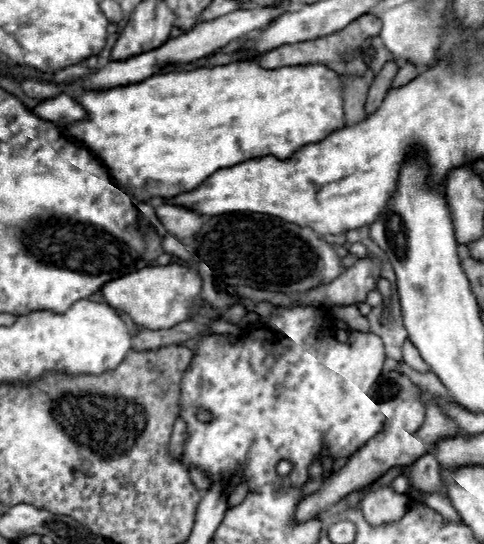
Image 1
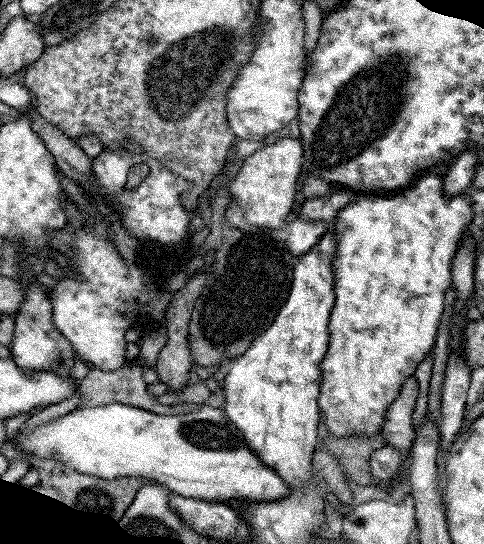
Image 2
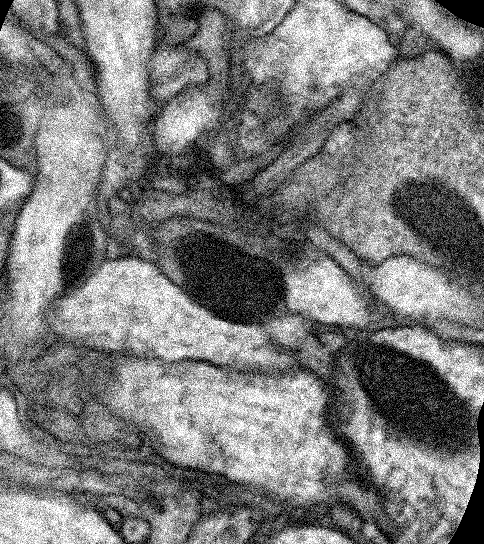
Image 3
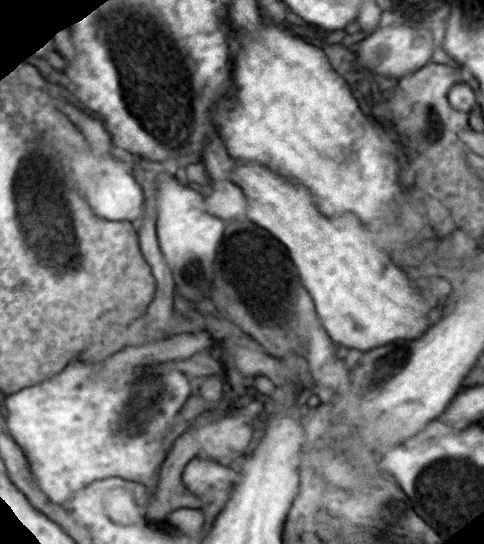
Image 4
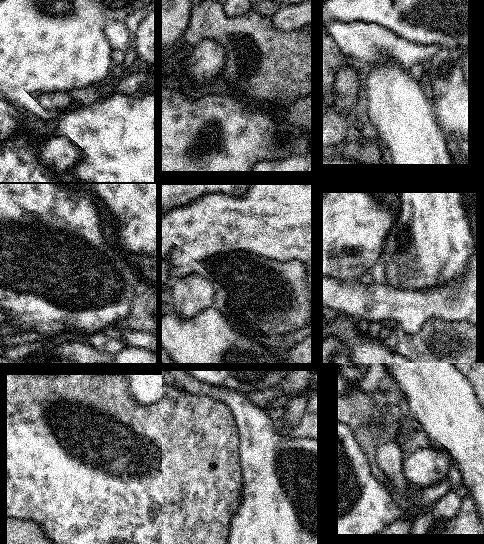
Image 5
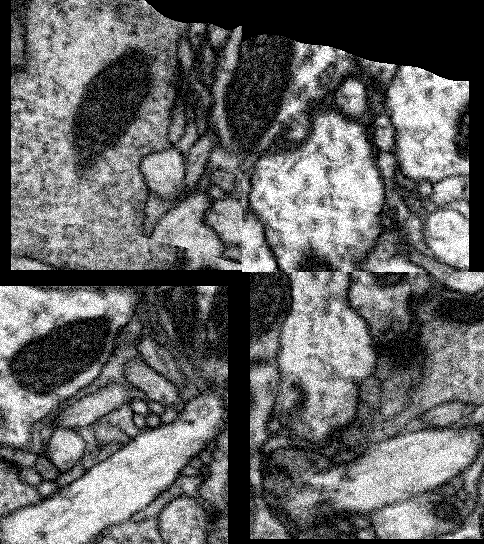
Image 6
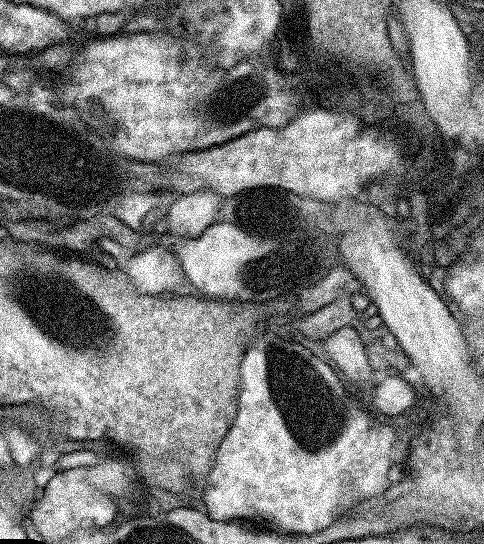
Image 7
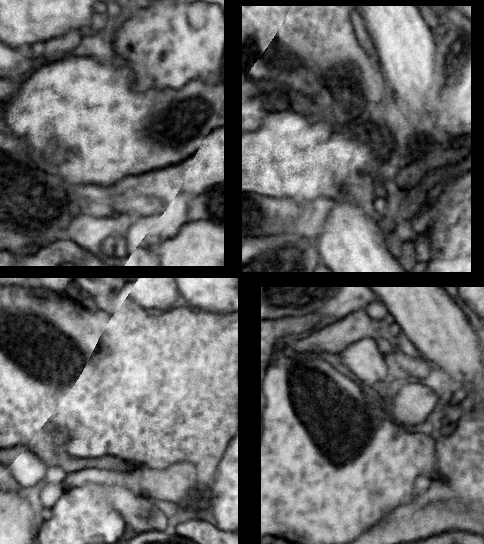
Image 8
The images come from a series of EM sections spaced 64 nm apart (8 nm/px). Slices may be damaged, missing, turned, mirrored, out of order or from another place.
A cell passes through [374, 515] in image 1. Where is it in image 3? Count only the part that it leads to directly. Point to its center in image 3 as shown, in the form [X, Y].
[211, 40]

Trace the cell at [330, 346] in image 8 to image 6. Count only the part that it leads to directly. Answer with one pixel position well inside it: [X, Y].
[157, 388]

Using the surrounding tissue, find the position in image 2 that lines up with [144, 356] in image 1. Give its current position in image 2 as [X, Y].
[219, 142]

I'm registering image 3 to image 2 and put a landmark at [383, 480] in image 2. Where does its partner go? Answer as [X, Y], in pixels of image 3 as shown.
[37, 417]

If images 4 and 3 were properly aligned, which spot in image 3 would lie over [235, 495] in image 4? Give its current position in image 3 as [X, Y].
[150, 74]

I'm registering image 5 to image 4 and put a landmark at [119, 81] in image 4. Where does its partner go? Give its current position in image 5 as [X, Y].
[44, 298]

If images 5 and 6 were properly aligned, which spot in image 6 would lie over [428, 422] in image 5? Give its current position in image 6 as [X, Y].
[83, 482]

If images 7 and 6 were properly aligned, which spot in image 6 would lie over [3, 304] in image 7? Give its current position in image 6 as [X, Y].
[126, 30]

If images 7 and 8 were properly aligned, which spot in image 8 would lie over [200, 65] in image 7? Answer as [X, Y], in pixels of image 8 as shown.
[151, 85]

